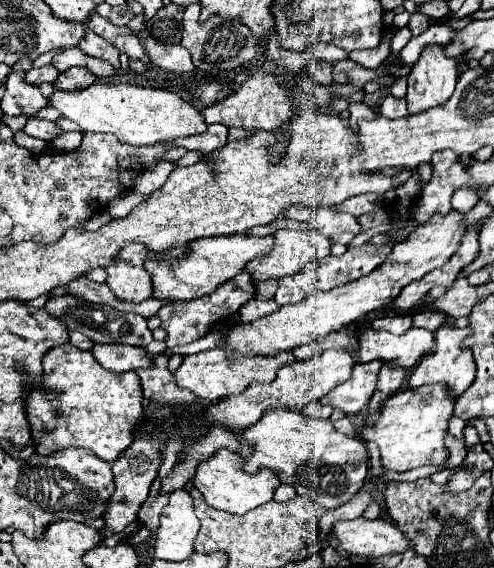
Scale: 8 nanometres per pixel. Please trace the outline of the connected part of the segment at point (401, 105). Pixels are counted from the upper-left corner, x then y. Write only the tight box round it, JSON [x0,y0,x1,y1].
[379,95,409,119]

